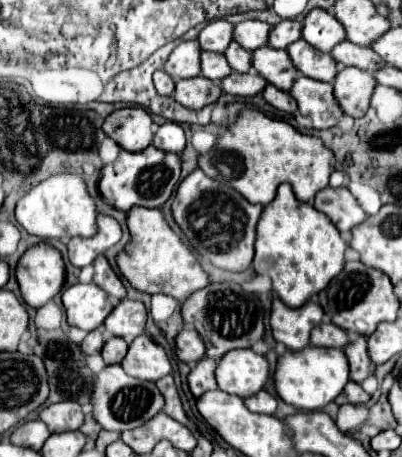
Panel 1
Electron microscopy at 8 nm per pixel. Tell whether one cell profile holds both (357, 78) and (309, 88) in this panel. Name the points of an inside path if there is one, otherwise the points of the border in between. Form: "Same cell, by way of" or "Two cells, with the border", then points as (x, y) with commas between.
Two cells, with the border (333, 82), (333, 94), (336, 96), (337, 102), (340, 104), (341, 110), (344, 111), (345, 114)

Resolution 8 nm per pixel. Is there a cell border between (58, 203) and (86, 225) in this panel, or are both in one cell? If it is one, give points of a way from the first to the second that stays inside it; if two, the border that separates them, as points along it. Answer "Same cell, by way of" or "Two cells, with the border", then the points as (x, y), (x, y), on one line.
Same cell, by way of (72, 211)

